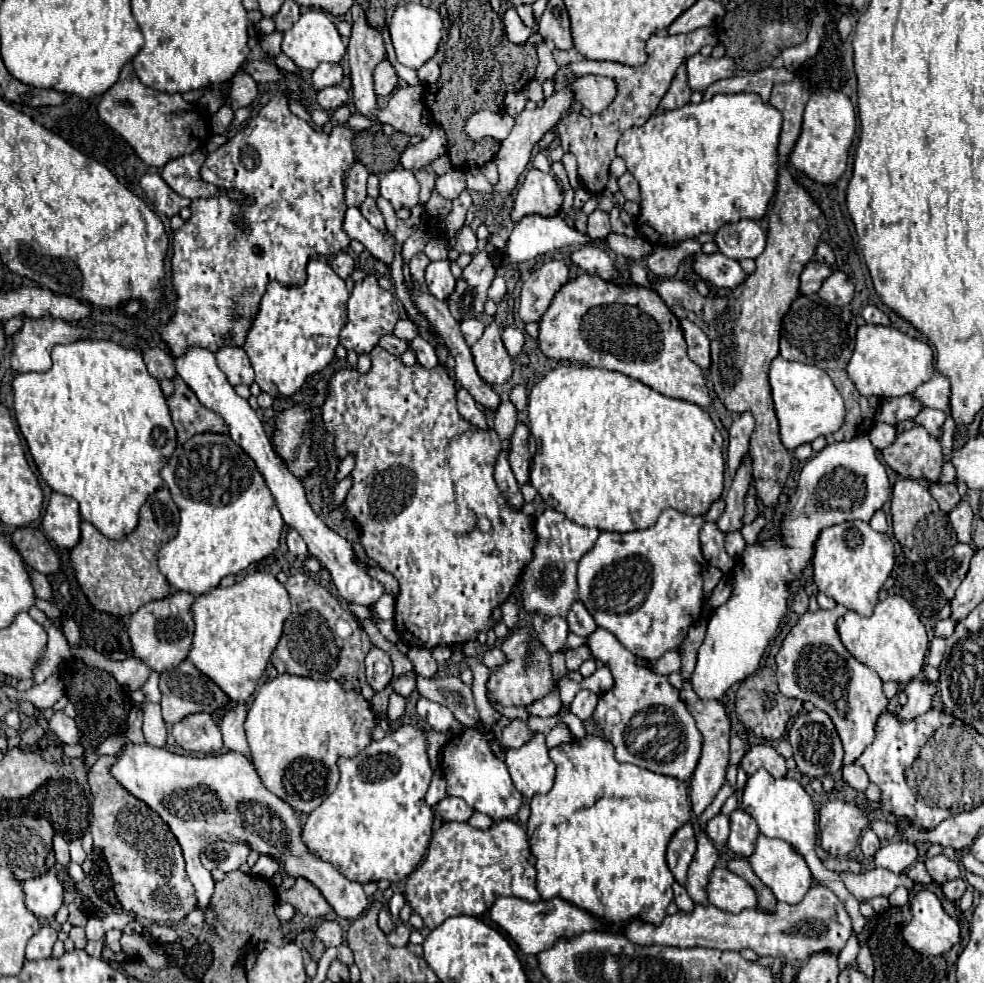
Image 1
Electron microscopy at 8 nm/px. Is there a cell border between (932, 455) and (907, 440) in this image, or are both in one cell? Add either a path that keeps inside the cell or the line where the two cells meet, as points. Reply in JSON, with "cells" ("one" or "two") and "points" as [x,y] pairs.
{"cells":"one","points":[[929,448]]}

